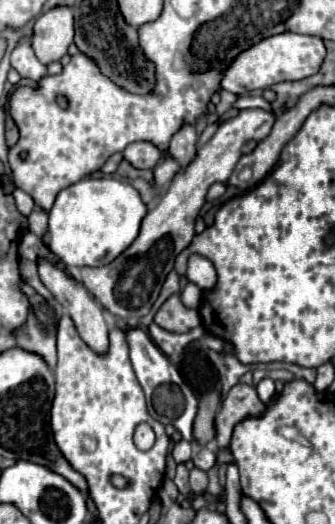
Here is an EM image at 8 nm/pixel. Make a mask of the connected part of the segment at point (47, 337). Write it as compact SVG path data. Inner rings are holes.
M42 295L30 297L30 315L26 327L16 335L20 349L38 353L50 369L56 365L56 327L62 317L62 305L56 299L46 301Z

